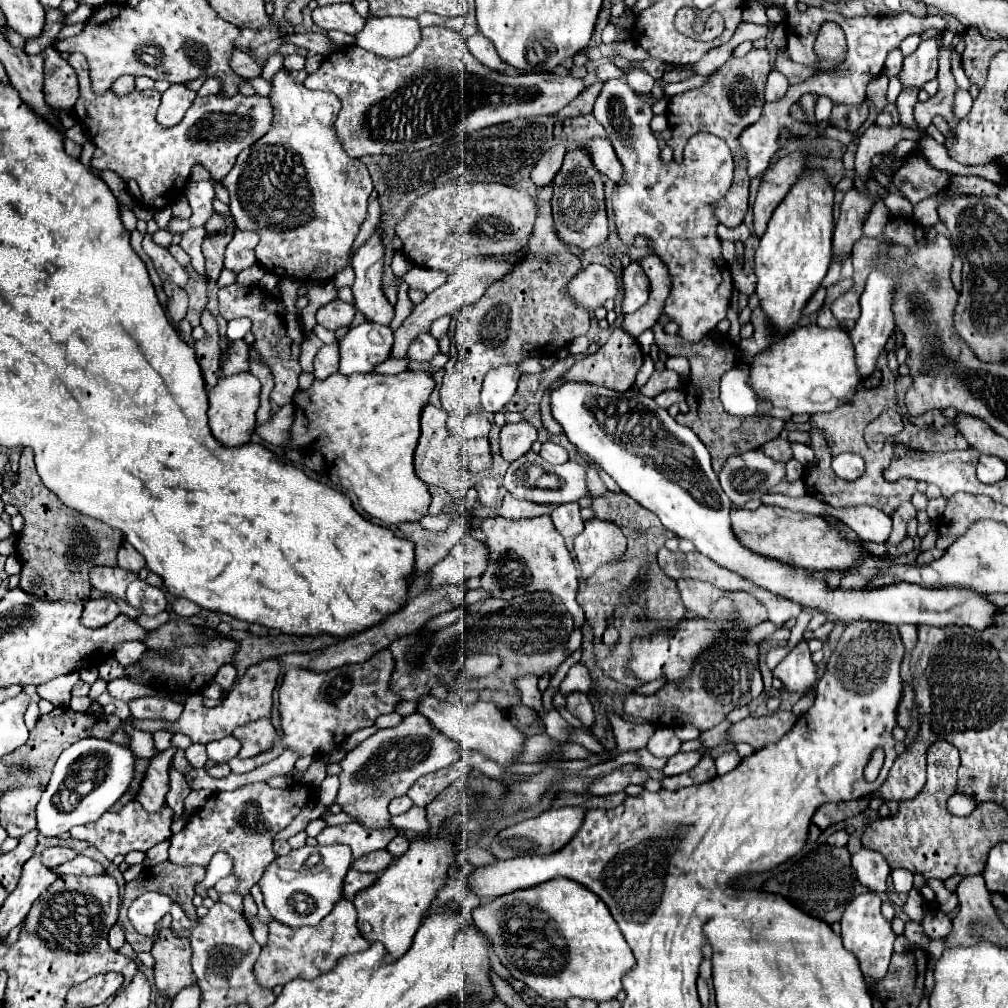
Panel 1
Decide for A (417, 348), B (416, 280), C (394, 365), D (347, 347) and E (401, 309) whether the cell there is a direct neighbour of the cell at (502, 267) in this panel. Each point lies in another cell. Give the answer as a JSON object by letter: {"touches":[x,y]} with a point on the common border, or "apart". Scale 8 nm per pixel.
{"A":{"touches":[413,339]},"B":{"touches":[440,286]},"C":{"touches":[398,357]},"D":{"touches":[392,344]},"E":{"touches":[405,319]}}

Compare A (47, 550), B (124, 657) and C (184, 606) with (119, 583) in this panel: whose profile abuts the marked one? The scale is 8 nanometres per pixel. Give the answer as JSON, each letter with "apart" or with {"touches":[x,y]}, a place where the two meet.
{"A":{"touches":[95,568]},"B":"apart","C":"apart"}

